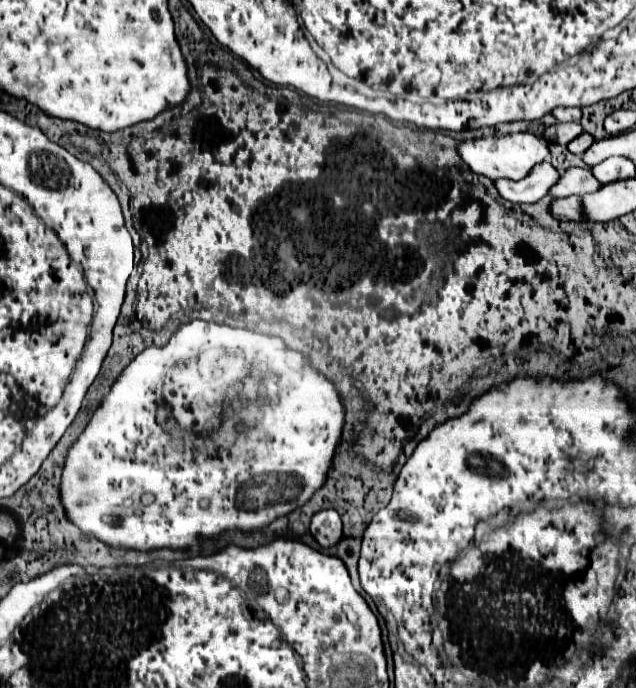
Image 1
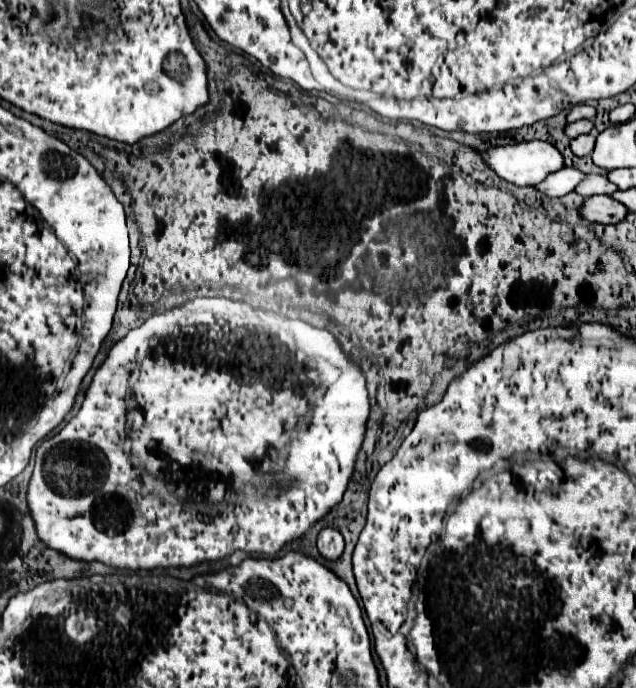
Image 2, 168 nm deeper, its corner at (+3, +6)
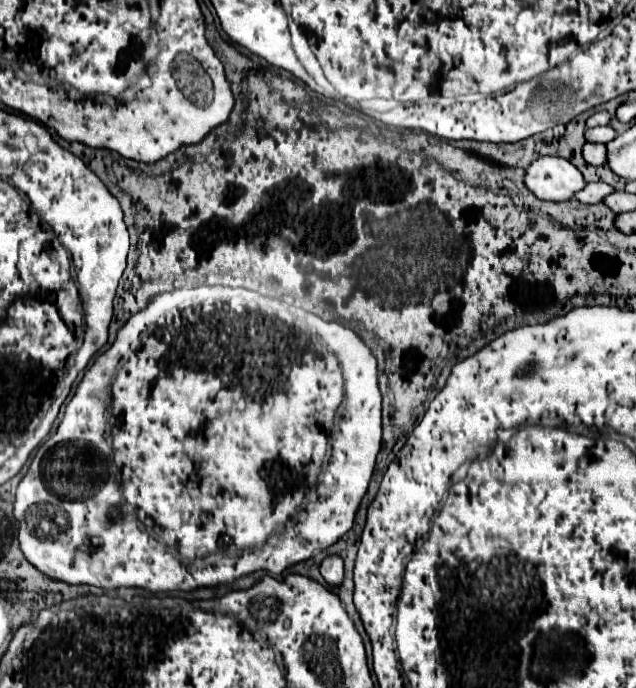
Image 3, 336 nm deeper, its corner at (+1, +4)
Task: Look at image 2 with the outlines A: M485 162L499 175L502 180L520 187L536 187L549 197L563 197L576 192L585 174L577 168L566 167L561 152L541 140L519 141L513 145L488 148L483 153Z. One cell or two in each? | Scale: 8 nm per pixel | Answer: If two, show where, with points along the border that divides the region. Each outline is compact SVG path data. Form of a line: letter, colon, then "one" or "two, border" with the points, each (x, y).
A: two, border (565, 167), (553, 171), (535, 186)

